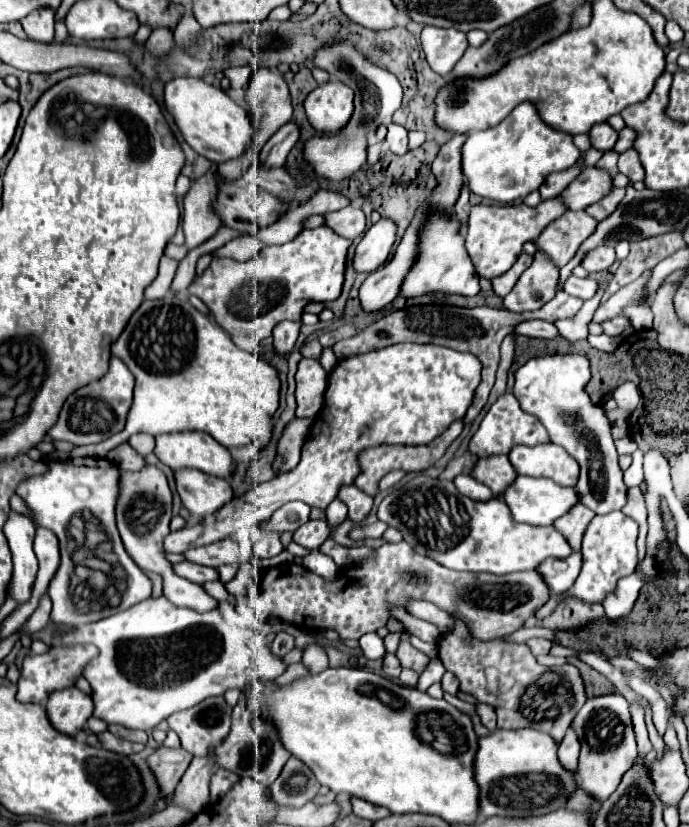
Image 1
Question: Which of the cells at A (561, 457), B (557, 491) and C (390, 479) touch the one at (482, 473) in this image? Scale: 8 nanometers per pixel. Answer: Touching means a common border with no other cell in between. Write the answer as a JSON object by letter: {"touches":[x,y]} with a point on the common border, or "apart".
{"A":{"touches":[512,464]},"B":{"touches":[507,485]},"C":"apart"}

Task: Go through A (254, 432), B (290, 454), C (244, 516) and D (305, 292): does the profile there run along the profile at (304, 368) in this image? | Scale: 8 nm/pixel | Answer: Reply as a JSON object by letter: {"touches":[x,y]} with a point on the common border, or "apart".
{"A":"apart","B":{"touches":[304,417]},"C":{"touches":[323,397]},"D":"apart"}

